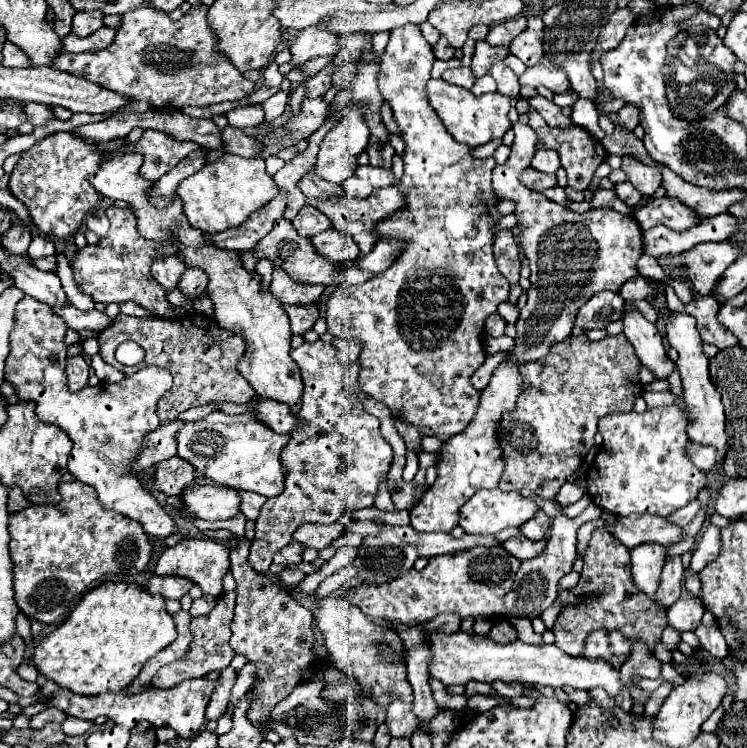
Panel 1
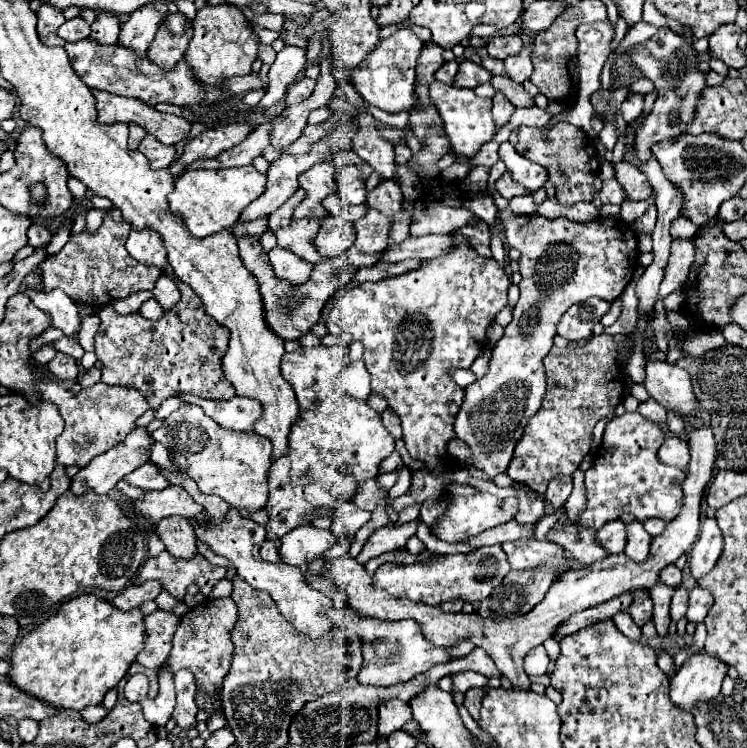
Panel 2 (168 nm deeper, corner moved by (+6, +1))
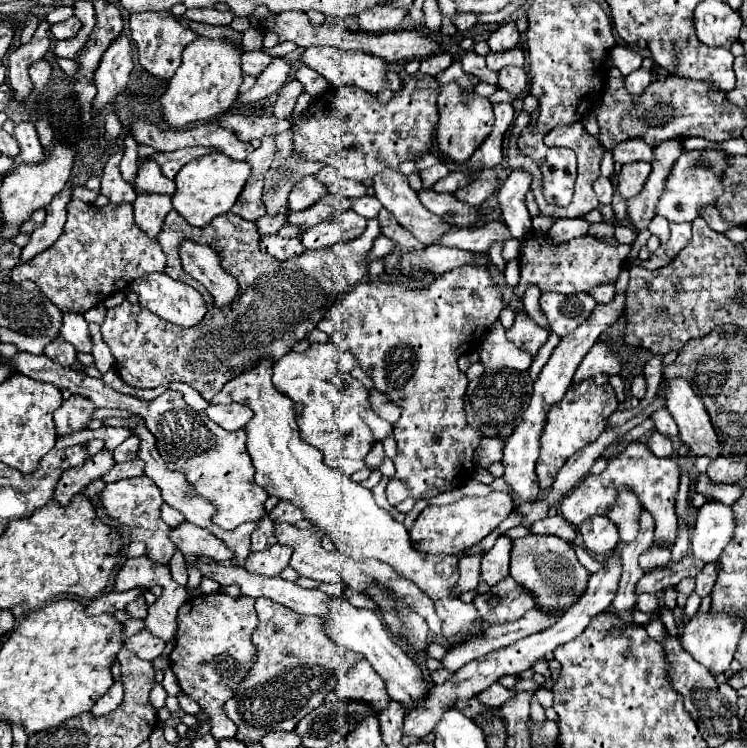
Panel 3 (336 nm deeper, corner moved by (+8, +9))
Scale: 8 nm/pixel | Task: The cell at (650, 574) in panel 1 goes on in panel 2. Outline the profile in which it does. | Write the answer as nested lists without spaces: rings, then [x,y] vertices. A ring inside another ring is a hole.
[[[630,521],[630,523],[626,523],[626,527],[628,527],[628,543],[626,543],[624,553],[630,559],[642,563],[648,557],[652,537],[644,531],[644,527],[642,527],[640,521]]]

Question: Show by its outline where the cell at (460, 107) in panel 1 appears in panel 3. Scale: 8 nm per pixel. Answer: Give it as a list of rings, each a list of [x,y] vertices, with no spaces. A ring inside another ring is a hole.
[[[446,83],[440,85],[438,89],[438,111],[440,111],[440,121],[438,121],[438,147],[442,153],[448,155],[452,161],[466,161],[472,157],[472,153],[480,147],[480,143],[490,135],[490,127],[494,125],[494,113],[492,113],[492,103],[486,97],[462,91],[458,83]],[[466,95],[466,101],[462,97]]]

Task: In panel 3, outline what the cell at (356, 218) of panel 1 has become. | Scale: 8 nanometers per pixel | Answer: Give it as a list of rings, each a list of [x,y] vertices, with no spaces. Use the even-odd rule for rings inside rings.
[[[174,209],[166,215],[164,231],[158,237],[162,251],[168,257],[166,275],[182,283],[192,285],[208,305],[204,319],[190,327],[178,327],[164,321],[144,307],[132,305],[128,299],[118,307],[106,311],[106,319],[100,327],[102,339],[114,355],[116,373],[132,387],[152,389],[170,381],[184,381],[192,385],[206,401],[224,387],[224,383],[238,375],[244,365],[252,363],[256,357],[272,355],[278,361],[290,347],[304,339],[308,331],[324,317],[324,313],[334,305],[338,295],[344,295],[348,285],[358,283],[368,275],[368,253],[380,235],[378,219],[370,219],[364,233],[352,241],[336,243],[328,249],[304,251],[302,255],[276,261],[272,255],[260,251],[260,233],[254,221],[246,221],[234,213],[218,215],[210,227],[196,229],[190,227]],[[182,235],[194,235],[198,243],[214,243],[222,255],[222,265],[240,283],[242,297],[230,307],[214,307],[212,295],[180,267],[178,243]]]

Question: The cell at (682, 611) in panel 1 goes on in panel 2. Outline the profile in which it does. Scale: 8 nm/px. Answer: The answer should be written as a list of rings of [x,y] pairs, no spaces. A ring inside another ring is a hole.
[[[694,587],[690,591],[690,605],[688,605],[688,613],[686,613],[686,619],[688,621],[694,621],[694,623],[700,623],[708,609],[712,607],[712,593],[710,591],[704,591],[702,587]]]

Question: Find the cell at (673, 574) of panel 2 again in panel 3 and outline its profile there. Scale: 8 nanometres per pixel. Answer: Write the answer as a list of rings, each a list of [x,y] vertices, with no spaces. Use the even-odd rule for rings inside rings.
[[[648,549],[640,555],[640,567],[644,571],[652,571],[656,567],[668,567],[670,565],[670,549]]]

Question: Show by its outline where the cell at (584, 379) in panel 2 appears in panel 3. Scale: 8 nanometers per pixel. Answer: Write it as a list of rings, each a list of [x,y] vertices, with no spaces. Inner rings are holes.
[[[592,377],[582,379],[580,383],[574,383],[562,401],[554,403],[546,415],[546,425],[540,435],[540,457],[536,461],[536,475],[540,489],[548,489],[554,483],[554,475],[560,471],[562,463],[574,455],[574,451],[580,451],[582,447],[590,445],[598,435],[604,431],[604,421],[610,413],[614,413],[618,407],[616,395],[610,387],[610,383],[598,385]]]

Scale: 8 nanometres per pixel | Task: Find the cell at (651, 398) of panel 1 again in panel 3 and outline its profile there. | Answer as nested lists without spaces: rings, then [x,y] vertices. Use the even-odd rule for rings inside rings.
[[[660,407],[658,411],[654,411],[654,413],[650,415],[650,419],[654,421],[654,427],[656,427],[658,433],[662,433],[662,435],[666,435],[666,437],[676,437],[676,435],[678,435],[678,427],[676,427],[672,415],[670,415],[664,407]]]

